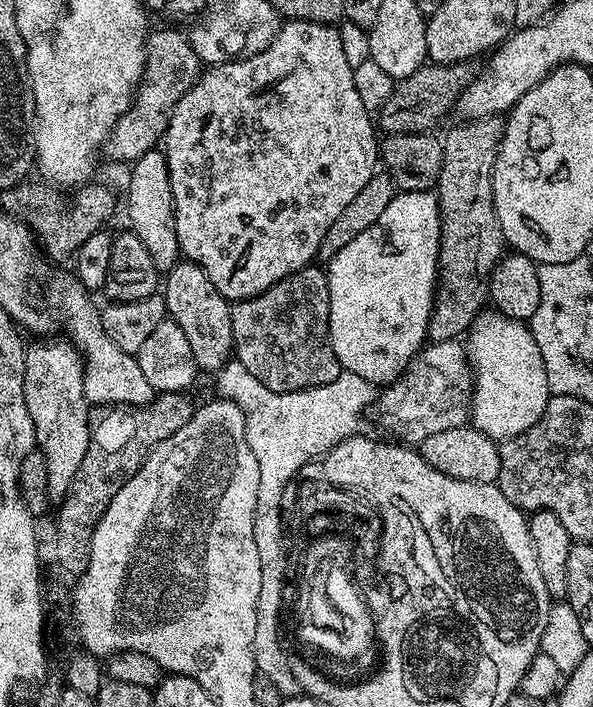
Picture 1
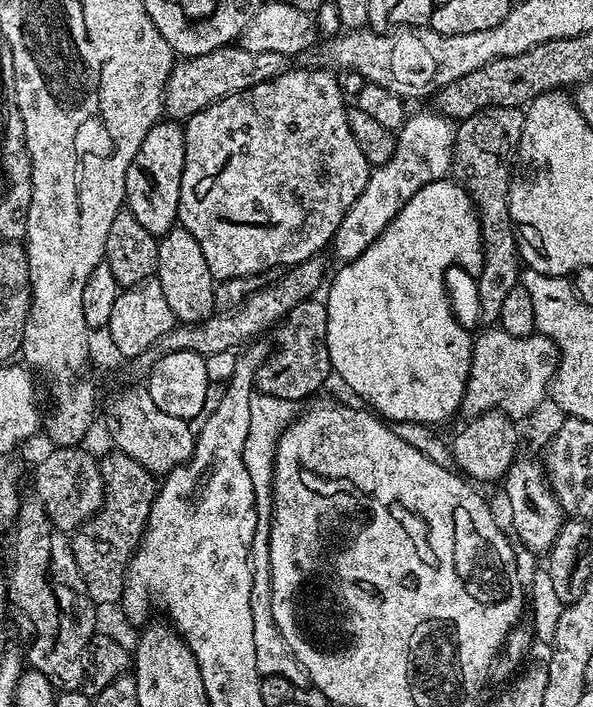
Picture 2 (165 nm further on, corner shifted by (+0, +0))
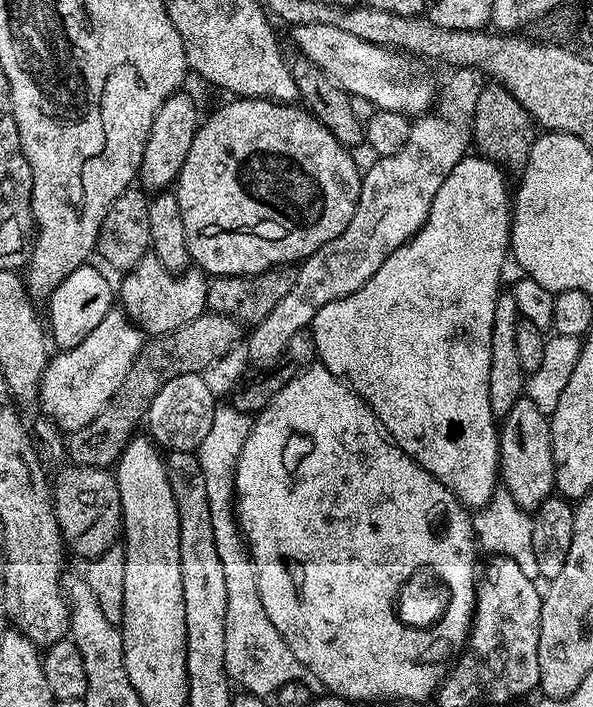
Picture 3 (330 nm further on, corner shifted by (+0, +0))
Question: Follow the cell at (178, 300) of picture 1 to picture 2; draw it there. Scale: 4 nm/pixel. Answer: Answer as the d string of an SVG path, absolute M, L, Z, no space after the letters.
M182 227L172 228L165 236L159 237L156 249L155 279L160 281L162 294L170 305L170 310L176 315L180 324L201 324L213 315L217 307L214 298L216 284L210 274L210 266L206 266L206 254L202 254L202 246L190 234L190 230Z

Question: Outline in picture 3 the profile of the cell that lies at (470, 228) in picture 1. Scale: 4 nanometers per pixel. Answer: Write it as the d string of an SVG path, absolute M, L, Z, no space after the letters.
M488 82L478 95L477 105L474 106L470 119L471 143L475 151L487 160L492 160L501 168L512 174L519 174L524 170L532 143L538 135L538 125L532 115L520 105L518 98L510 93L503 85Z

